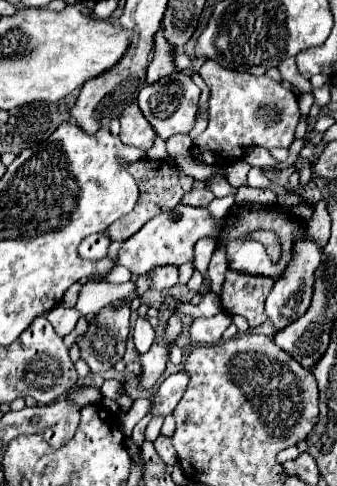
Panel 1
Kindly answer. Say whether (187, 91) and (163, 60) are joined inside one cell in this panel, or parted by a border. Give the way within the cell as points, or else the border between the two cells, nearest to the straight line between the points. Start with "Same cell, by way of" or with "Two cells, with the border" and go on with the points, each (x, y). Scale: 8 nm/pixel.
Two cells, with the border (146, 85), (156, 83), (157, 81), (160, 81), (160, 78), (173, 75), (173, 73), (176, 73), (177, 71)

